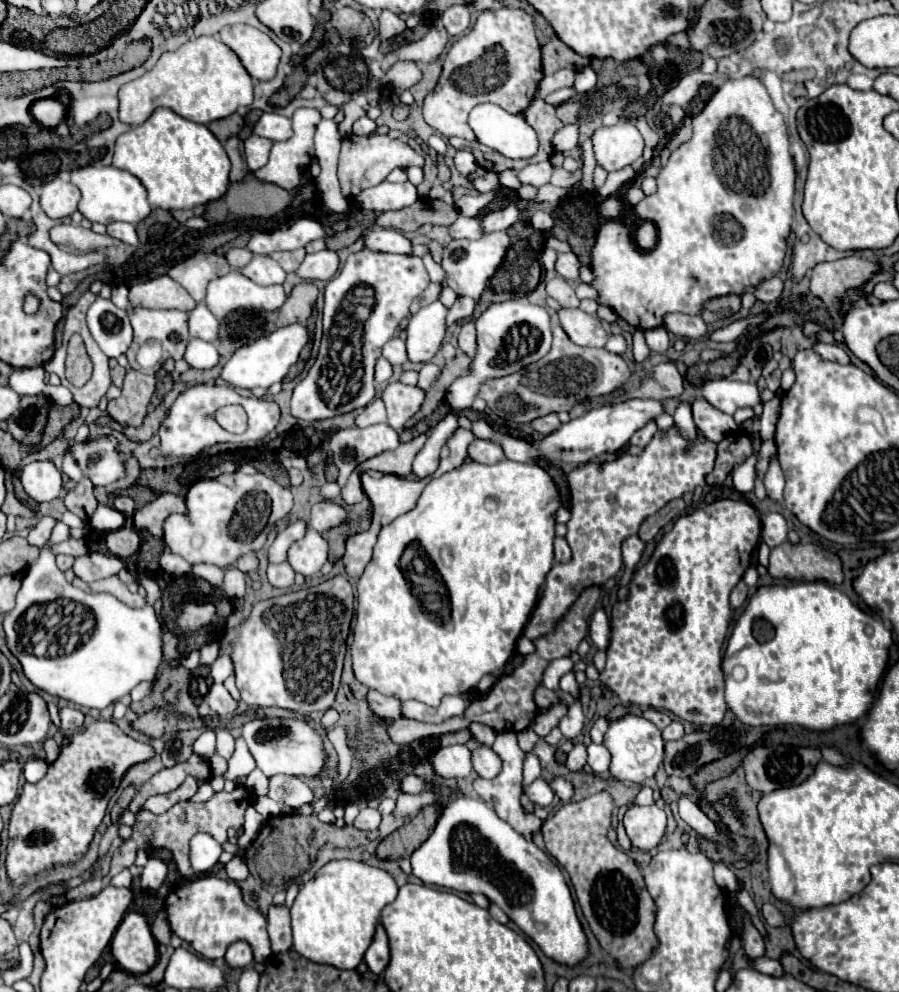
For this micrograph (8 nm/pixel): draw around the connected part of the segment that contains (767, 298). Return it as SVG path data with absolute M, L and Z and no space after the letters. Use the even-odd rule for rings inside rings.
M771 276L761 280L755 286L755 298L761 302L777 302L781 296L781 290L783 290L783 280L779 276Z

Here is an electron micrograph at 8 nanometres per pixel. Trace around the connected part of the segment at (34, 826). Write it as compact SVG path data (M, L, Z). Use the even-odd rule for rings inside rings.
M93 722L85 732L71 736L67 746L61 746L59 758L49 766L47 774L37 784L25 784L19 800L13 806L9 820L9 844L7 844L7 878L13 886L25 886L33 876L49 872L63 864L77 864L89 850L93 834L103 822L109 798L115 794L123 772L141 760L153 756L153 748L145 742L137 742L125 736L113 722Z

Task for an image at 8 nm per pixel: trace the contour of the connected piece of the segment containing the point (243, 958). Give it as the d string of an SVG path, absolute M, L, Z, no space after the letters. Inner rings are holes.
M233 942L229 948L227 948L227 954L225 954L225 960L231 968L243 968L247 966L251 960L253 960L253 950L249 948L247 942Z

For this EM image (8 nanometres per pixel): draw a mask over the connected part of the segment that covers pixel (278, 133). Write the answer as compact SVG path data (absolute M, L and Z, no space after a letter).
M267 112L267 114L261 114L253 132L257 136L279 142L279 140L289 140L289 136L293 136L293 124L291 124L291 118L287 116L281 116L277 112Z

